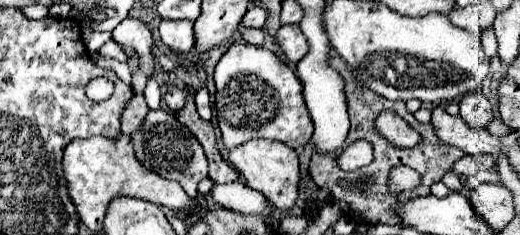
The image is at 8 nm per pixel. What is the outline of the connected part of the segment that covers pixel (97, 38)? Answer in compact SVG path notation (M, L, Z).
M93 32L83 34L83 41L89 52L95 52L107 41L112 40L111 32Z

